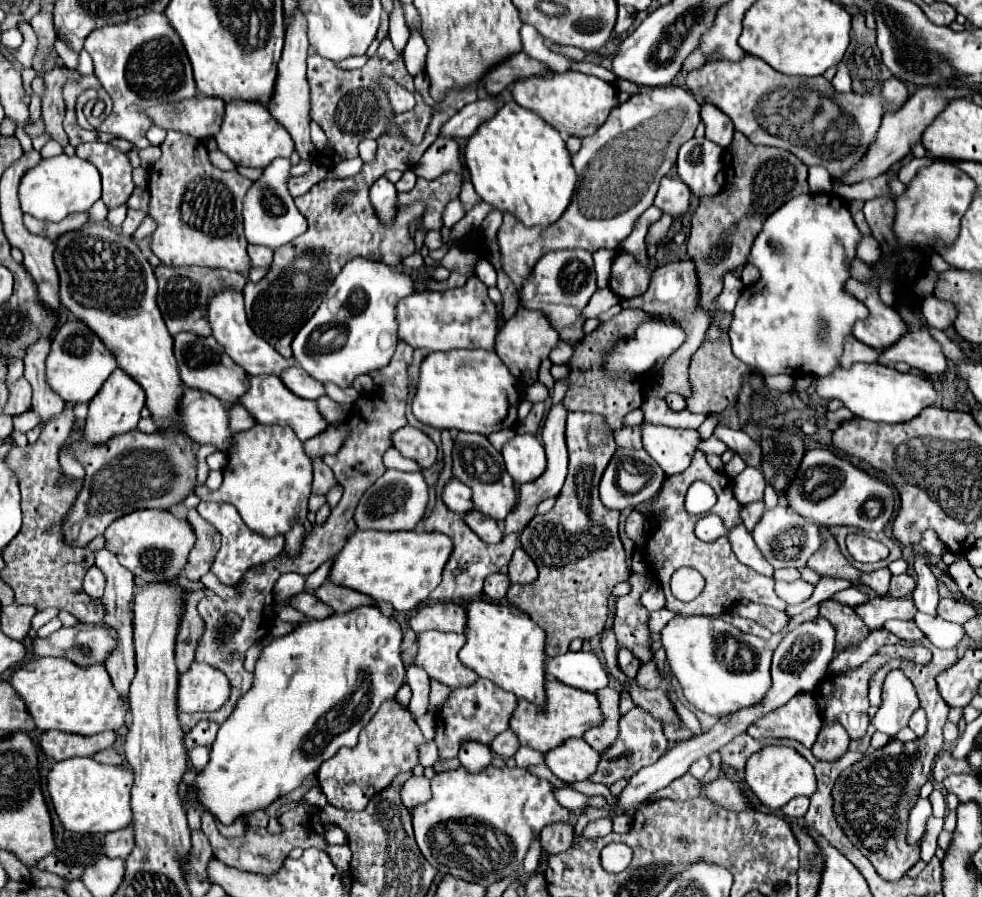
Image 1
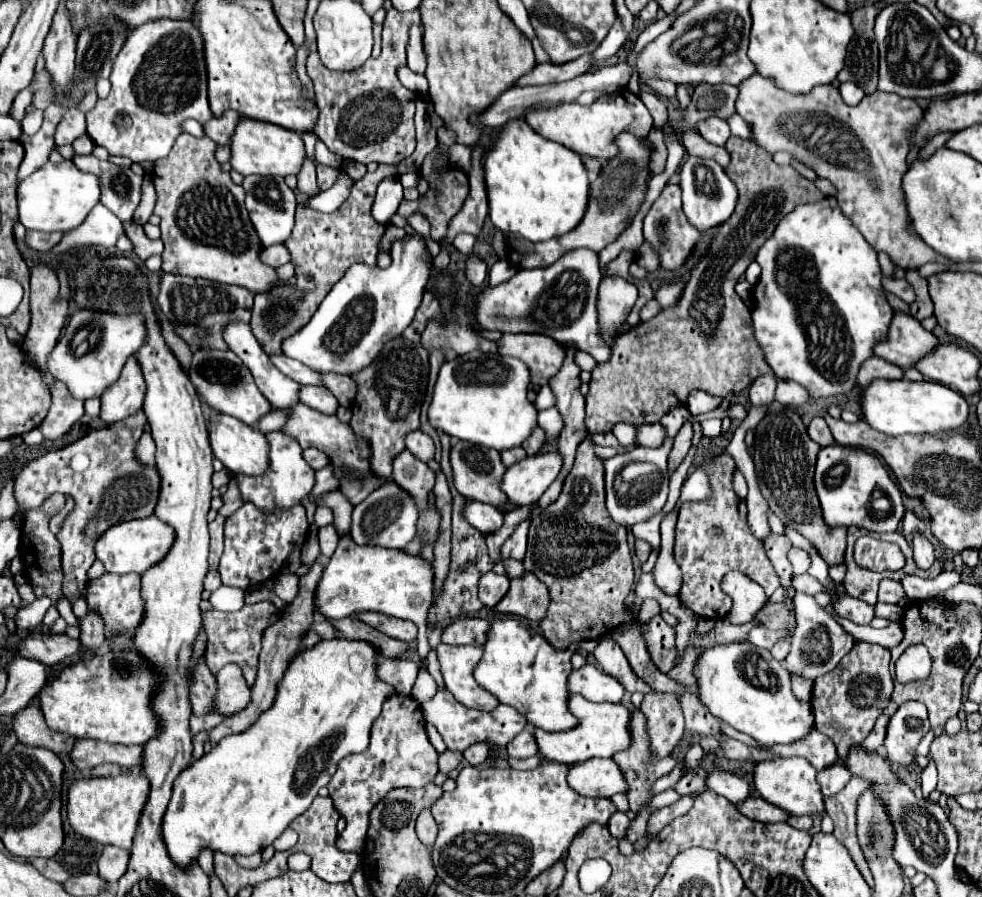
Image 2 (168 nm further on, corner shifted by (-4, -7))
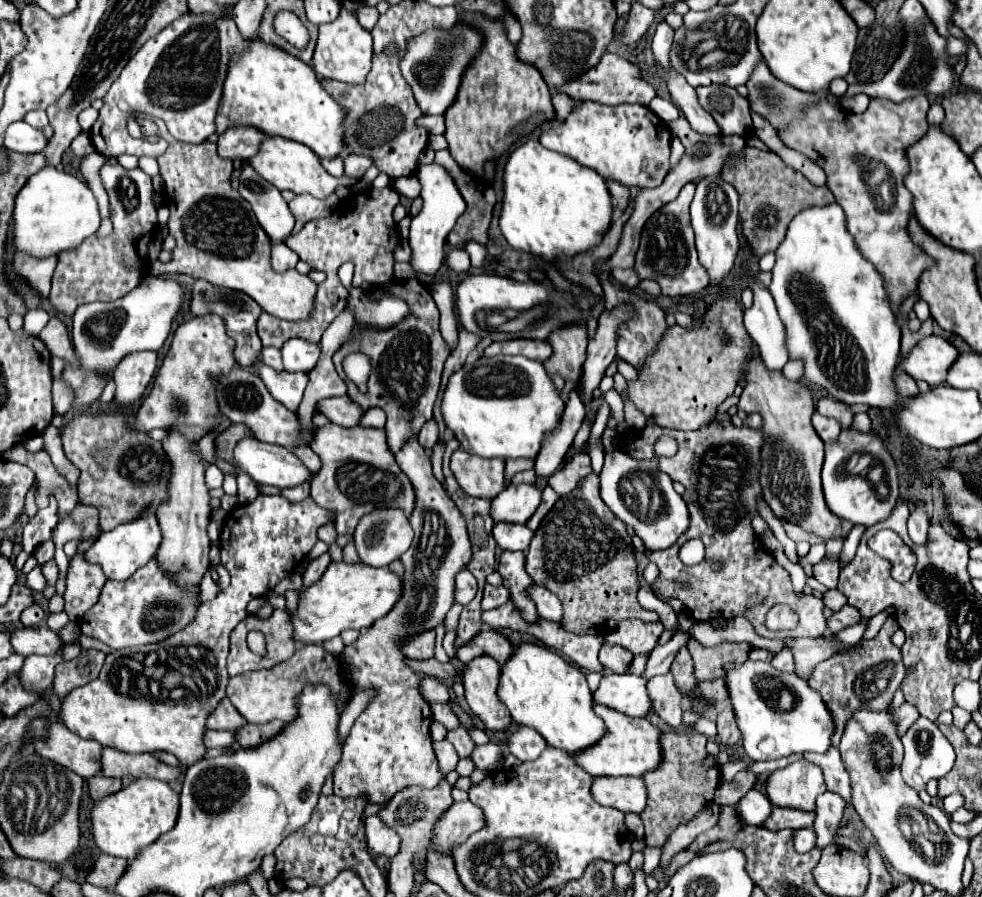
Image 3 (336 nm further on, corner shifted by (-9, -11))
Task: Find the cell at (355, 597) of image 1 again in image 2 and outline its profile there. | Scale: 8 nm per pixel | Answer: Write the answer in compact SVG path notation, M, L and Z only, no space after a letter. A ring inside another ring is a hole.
M359 614L359 620L363 620L365 624L377 628L379 632L395 638L395 640L403 640L403 642L413 642L417 636L417 626L411 620L403 620L403 618L387 618L385 614Z

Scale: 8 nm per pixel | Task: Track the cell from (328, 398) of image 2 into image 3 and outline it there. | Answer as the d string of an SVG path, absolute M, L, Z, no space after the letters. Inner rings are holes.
M348 396L340 398L324 398L318 402L318 412L324 414L330 422L338 426L356 426L362 418L362 410L356 402L352 402Z

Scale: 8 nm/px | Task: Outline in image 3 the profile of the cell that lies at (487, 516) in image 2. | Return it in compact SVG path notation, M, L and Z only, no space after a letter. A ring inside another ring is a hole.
M494 522L492 536L496 544L502 550L526 550L532 540L532 530L528 530L522 524L510 524L510 522Z

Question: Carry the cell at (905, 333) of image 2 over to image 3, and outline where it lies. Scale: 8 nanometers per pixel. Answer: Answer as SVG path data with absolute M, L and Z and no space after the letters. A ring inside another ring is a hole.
M926 336L898 362L898 368L914 380L926 380L934 388L944 384L944 376L956 356L958 350L946 338Z

